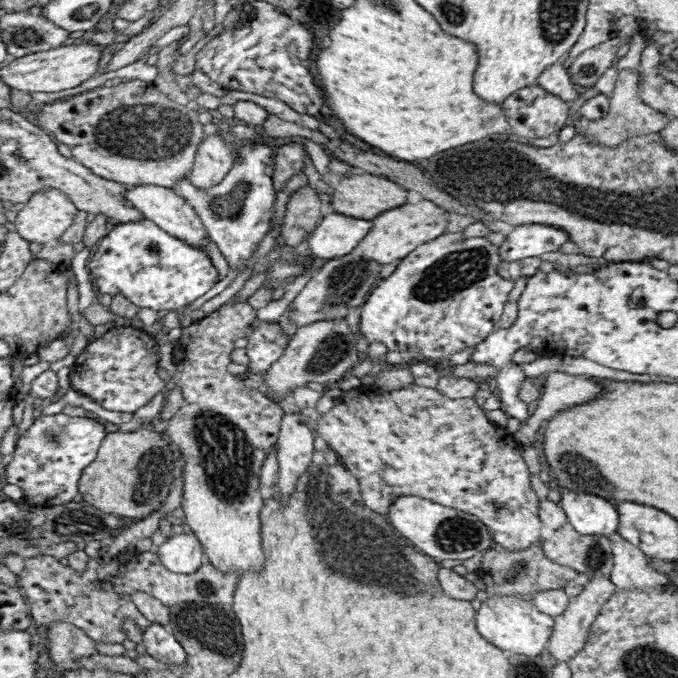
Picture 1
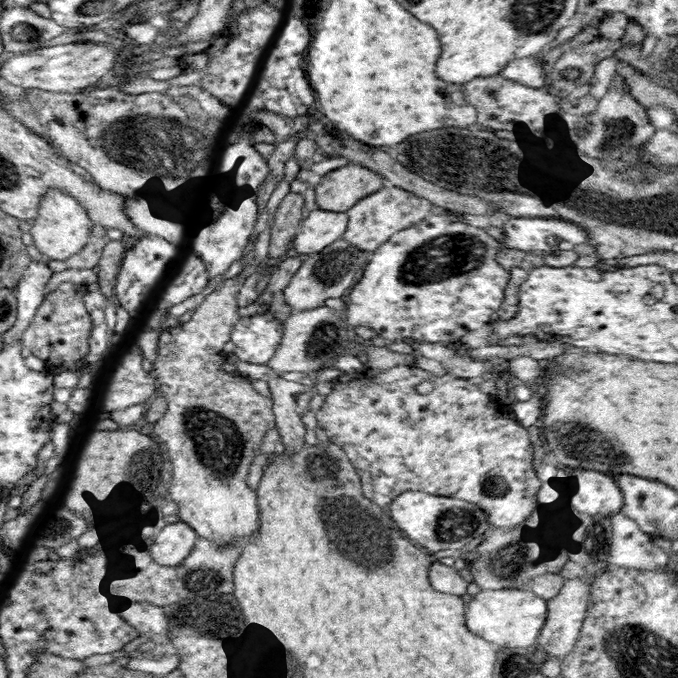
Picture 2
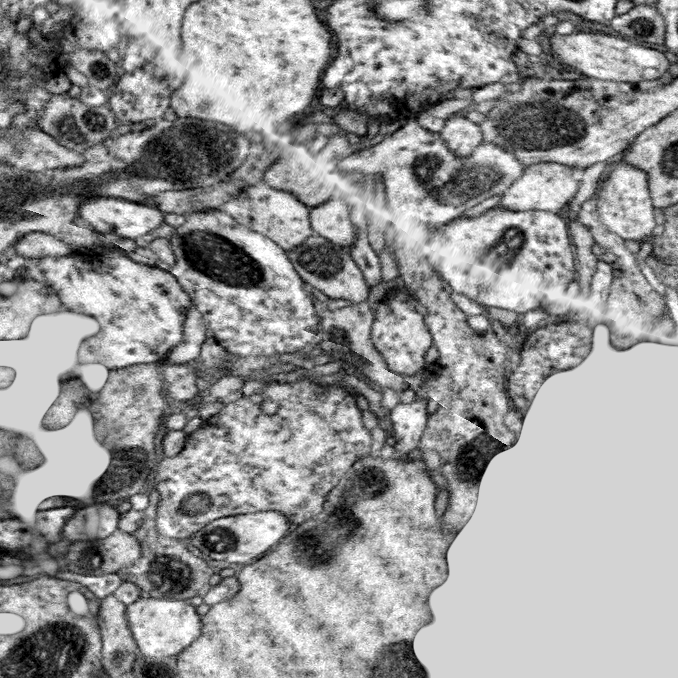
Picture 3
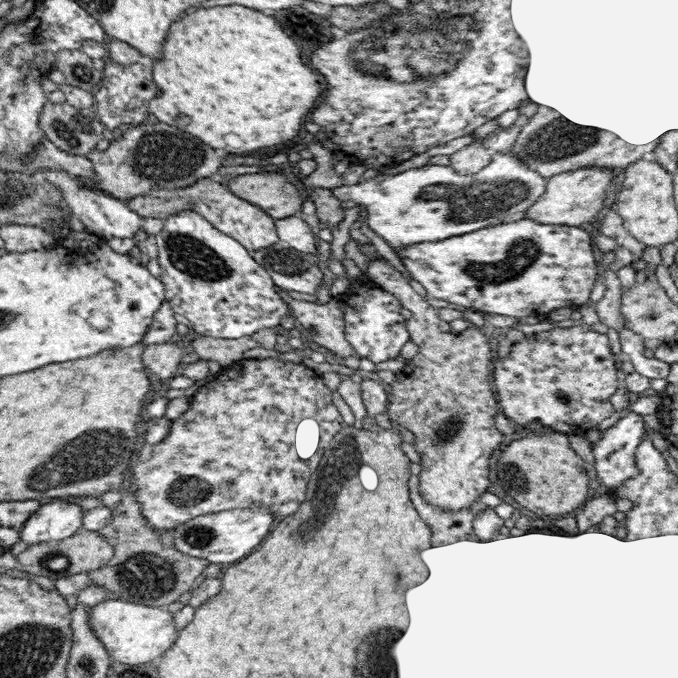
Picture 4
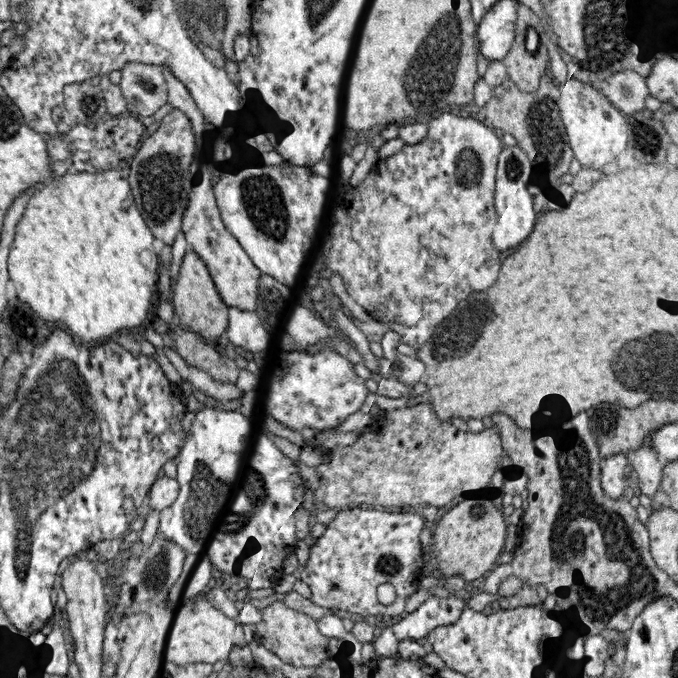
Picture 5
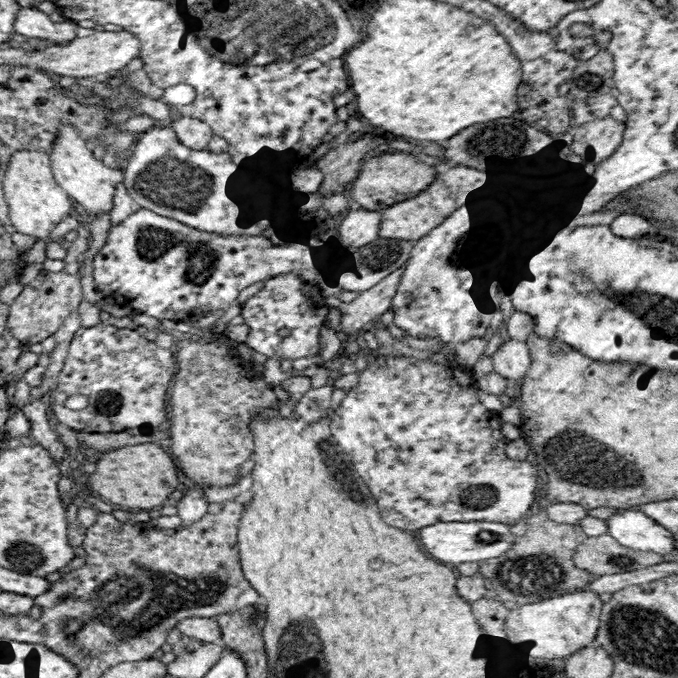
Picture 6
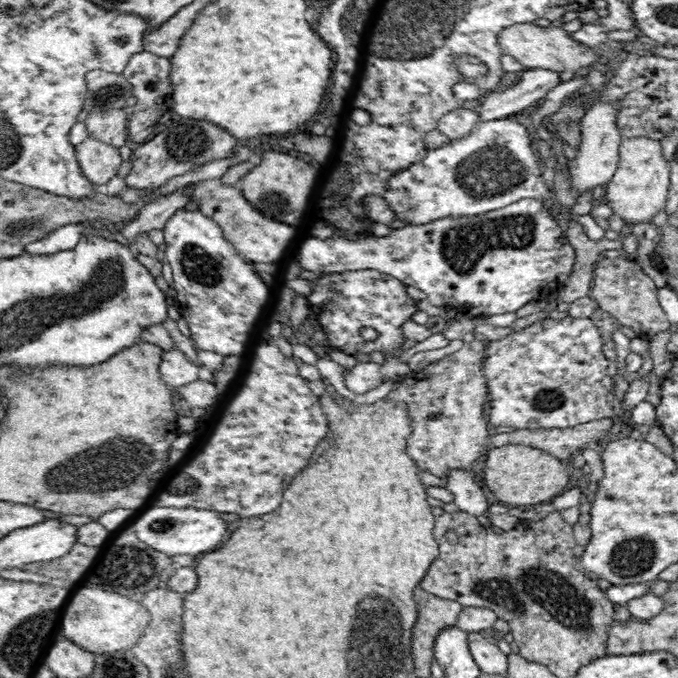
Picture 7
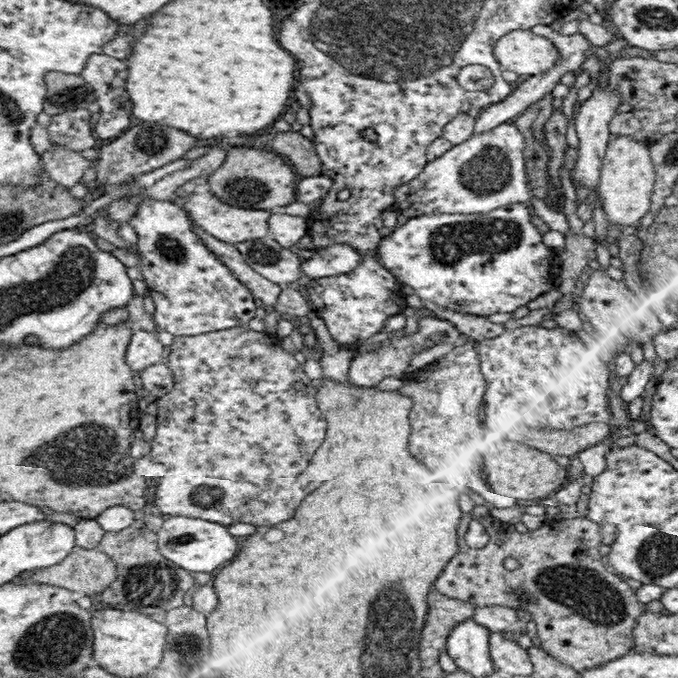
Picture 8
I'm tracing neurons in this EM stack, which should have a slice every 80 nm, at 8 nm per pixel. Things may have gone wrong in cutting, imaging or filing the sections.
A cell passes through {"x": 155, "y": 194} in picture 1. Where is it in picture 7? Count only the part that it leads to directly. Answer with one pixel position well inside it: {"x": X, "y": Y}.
{"x": 595, "y": 162}

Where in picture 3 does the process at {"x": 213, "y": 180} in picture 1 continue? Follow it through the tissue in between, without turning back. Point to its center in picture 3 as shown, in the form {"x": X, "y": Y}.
{"x": 459, "y": 135}

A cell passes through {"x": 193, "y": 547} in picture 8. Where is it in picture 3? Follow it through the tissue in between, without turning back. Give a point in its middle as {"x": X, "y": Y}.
{"x": 244, "y": 539}

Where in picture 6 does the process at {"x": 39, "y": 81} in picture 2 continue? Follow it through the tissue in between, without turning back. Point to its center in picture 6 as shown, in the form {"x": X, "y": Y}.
{"x": 105, "y": 52}

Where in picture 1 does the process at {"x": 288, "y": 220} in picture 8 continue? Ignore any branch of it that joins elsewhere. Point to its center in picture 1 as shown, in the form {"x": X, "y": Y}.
{"x": 333, "y": 236}

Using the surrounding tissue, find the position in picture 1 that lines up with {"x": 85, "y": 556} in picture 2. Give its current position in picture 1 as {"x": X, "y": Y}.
{"x": 110, "y": 549}

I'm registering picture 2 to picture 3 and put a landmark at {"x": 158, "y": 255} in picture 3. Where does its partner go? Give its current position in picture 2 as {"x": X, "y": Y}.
{"x": 521, "y": 261}

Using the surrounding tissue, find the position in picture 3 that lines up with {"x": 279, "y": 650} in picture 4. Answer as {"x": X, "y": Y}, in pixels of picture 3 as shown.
{"x": 288, "y": 649}

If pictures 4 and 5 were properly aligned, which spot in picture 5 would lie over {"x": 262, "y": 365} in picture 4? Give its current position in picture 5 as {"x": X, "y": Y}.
{"x": 345, "y": 250}

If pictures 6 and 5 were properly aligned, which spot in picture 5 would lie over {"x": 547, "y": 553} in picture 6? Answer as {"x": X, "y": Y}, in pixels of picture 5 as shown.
{"x": 528, "y": 109}

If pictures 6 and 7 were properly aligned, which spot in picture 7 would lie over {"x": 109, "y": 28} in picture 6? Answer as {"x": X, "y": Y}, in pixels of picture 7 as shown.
{"x": 541, "y": 22}

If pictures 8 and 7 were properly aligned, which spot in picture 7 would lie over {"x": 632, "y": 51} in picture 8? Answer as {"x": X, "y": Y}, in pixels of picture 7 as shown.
{"x": 645, "y": 48}

